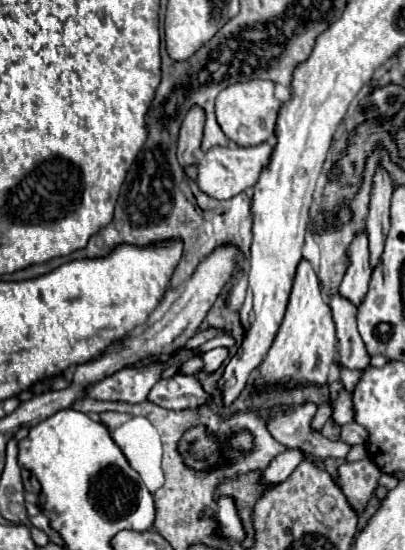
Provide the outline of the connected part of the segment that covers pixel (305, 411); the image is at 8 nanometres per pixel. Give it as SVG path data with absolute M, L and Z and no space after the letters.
M304 403L300 407L292 407L288 411L274 413L272 417L268 417L266 427L268 427L270 435L286 447L298 447L298 449L304 449L310 455L318 455L322 459L346 457L350 451L348 443L344 443L344 441L332 443L310 427L314 413L316 413L316 405Z

